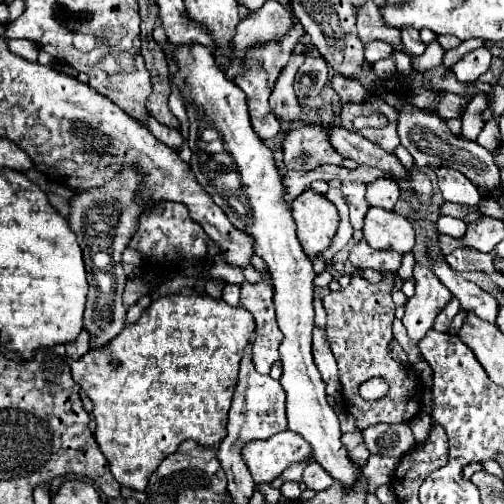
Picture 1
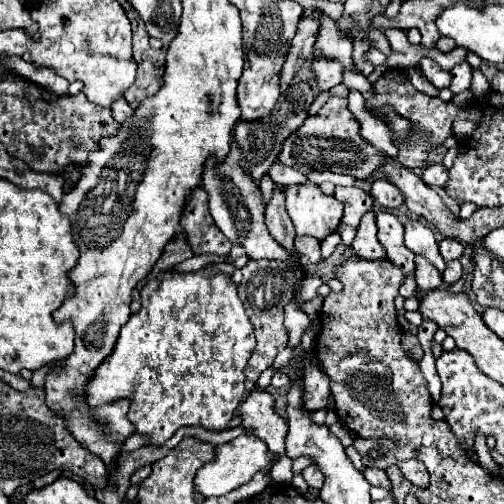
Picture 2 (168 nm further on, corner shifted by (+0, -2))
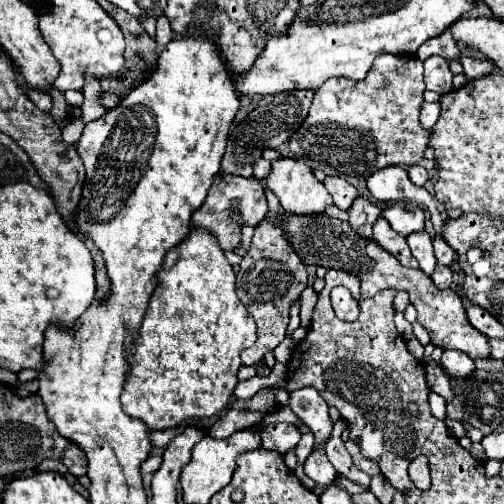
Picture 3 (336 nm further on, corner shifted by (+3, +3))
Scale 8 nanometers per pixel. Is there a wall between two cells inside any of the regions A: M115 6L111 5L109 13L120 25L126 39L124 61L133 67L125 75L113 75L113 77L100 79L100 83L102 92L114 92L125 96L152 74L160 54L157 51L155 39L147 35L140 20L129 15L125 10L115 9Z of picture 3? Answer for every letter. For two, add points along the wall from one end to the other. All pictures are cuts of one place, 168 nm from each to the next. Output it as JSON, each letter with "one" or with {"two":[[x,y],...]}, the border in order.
{"A":"one"}

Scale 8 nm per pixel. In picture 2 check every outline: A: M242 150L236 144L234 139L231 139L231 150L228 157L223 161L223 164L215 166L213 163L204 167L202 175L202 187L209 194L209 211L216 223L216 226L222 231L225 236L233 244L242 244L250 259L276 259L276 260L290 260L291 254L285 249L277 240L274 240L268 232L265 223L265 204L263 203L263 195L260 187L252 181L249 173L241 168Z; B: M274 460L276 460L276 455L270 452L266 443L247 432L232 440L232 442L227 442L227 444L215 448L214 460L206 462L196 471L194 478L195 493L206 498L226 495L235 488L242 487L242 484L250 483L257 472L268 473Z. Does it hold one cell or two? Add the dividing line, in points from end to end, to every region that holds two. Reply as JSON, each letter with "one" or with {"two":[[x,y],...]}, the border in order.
{"A":"one","B":"one"}

